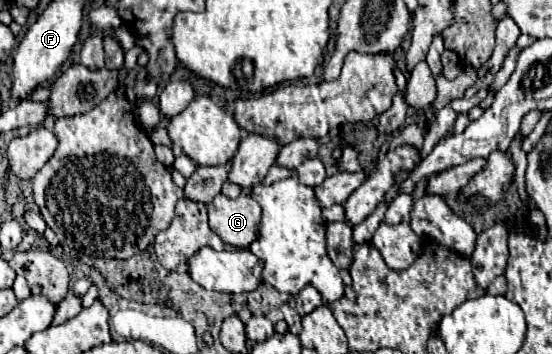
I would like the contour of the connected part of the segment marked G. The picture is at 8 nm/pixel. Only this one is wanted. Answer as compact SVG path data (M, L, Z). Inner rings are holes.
M246 193L236 199L214 197L208 205L210 229L228 245L248 249L258 237L260 205Z

